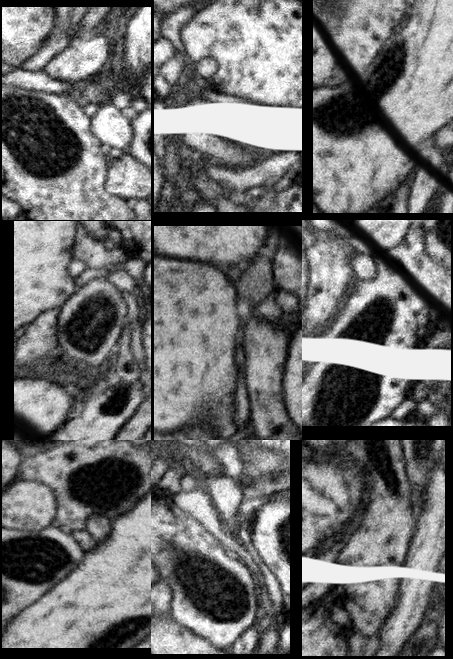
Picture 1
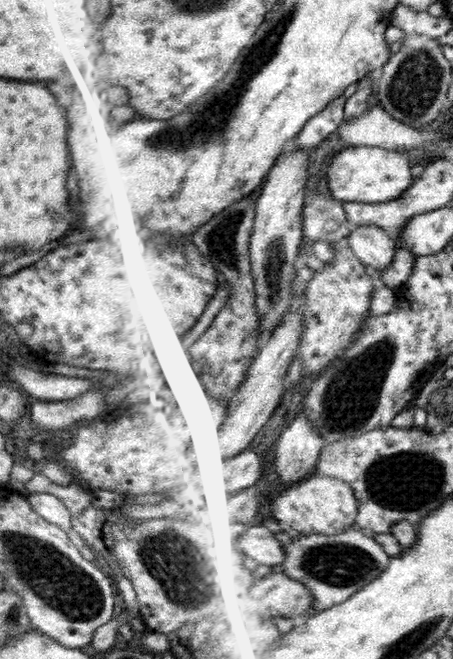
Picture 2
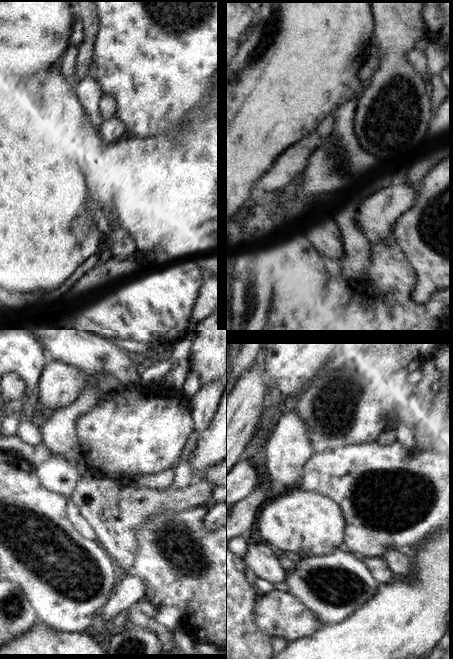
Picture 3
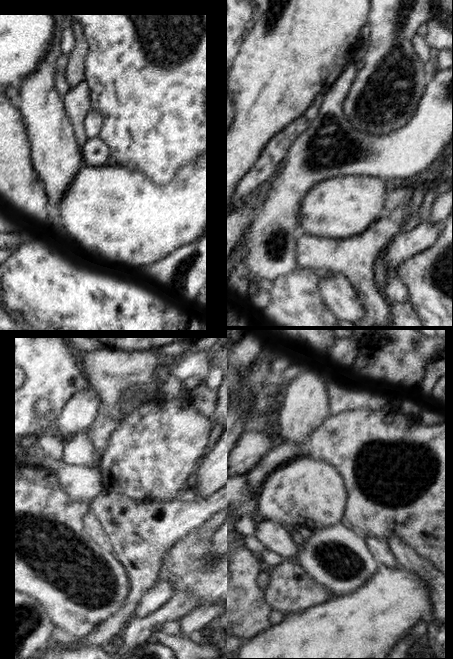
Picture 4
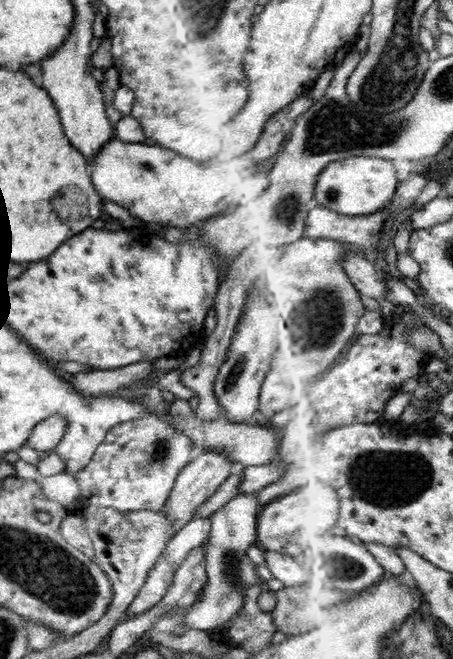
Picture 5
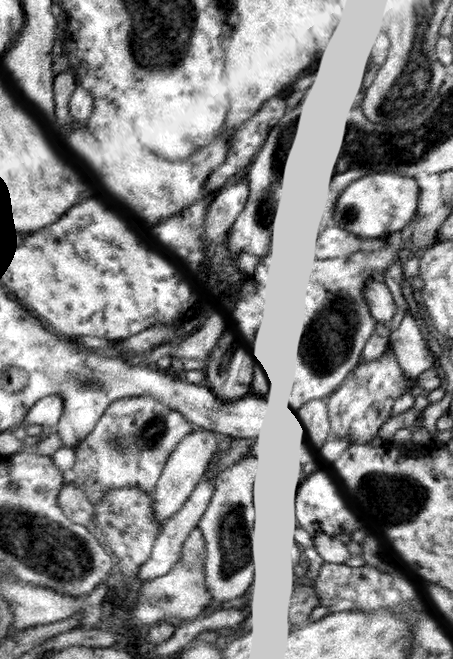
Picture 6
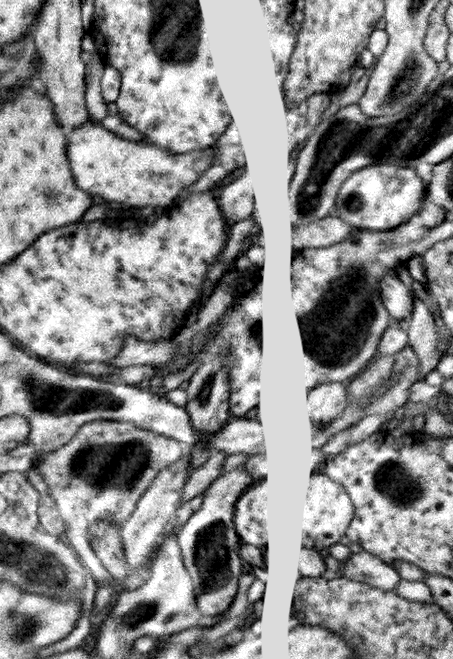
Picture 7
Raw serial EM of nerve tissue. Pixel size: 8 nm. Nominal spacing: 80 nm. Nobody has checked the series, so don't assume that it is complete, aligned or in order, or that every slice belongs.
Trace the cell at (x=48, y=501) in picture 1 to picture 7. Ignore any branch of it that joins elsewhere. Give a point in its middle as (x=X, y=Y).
(x=311, y=512)

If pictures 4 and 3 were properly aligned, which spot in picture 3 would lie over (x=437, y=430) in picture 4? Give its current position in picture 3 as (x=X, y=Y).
(x=434, y=458)

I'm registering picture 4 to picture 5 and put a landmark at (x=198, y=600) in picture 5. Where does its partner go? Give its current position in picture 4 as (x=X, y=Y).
(x=215, y=590)

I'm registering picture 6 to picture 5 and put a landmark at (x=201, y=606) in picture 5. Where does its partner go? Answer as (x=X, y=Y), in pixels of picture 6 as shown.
(x=210, y=580)

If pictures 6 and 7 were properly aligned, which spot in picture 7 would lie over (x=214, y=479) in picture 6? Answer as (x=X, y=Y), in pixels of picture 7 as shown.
(x=197, y=499)

